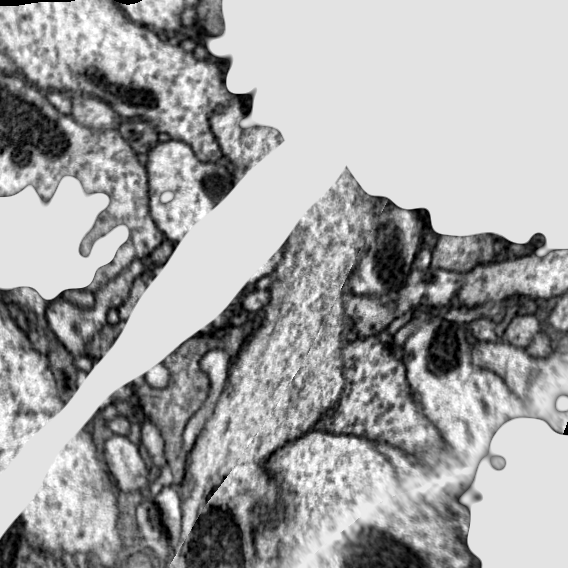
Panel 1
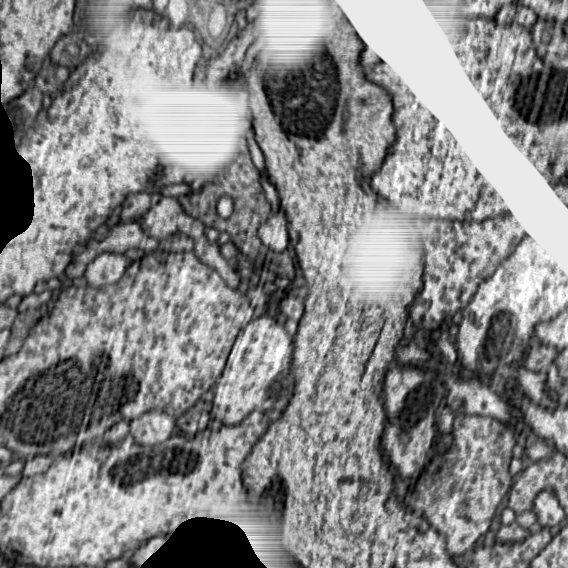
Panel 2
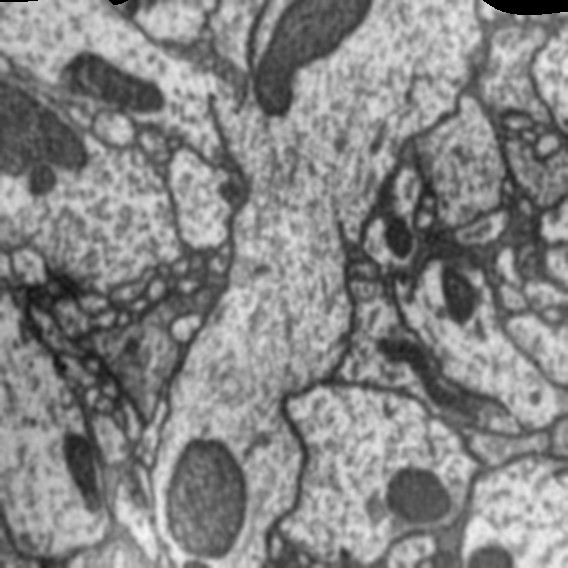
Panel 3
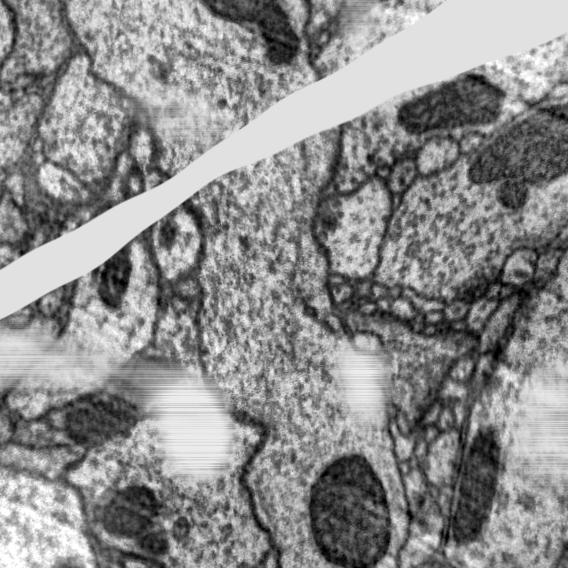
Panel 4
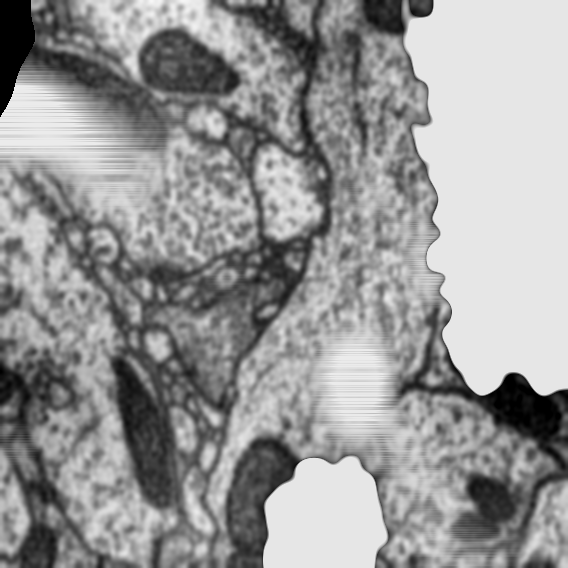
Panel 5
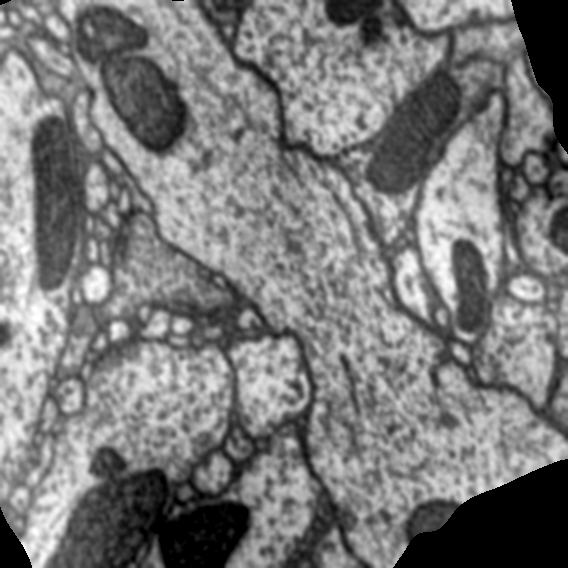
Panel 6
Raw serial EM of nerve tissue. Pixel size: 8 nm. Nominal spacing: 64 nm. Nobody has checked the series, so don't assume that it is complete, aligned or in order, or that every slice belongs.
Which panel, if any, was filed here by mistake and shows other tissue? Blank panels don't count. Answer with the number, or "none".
none

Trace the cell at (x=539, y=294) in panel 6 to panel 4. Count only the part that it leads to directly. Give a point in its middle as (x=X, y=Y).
(x=57, y=182)

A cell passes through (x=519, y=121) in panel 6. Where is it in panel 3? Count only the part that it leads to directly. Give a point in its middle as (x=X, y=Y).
(x=553, y=347)

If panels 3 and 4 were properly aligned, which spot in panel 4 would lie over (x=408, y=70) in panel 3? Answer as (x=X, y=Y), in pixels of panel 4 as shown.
(x=143, y=30)

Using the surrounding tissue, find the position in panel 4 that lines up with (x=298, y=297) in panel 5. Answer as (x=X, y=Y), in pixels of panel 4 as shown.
(x=335, y=327)

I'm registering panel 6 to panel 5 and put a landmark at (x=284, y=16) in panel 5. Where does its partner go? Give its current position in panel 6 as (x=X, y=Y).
(x=317, y=554)

